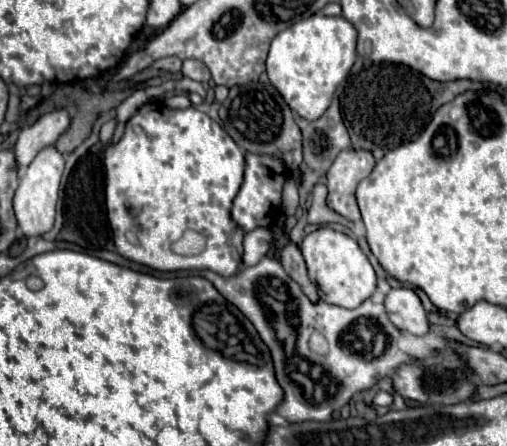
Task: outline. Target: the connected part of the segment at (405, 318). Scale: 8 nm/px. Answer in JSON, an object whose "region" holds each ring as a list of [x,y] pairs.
{"region":[[[392,287],[384,299],[390,321],[412,335],[426,335],[428,323],[424,317],[424,307],[420,297],[410,287]]]}

